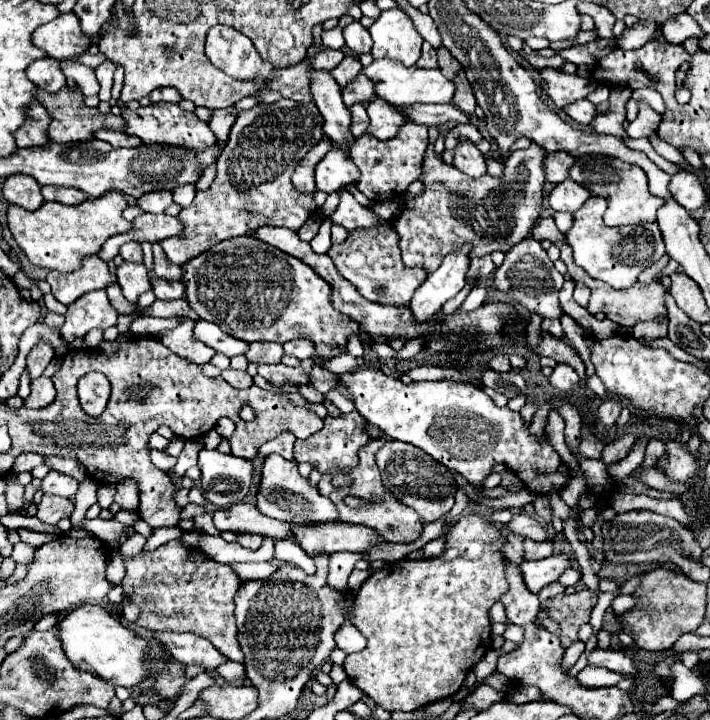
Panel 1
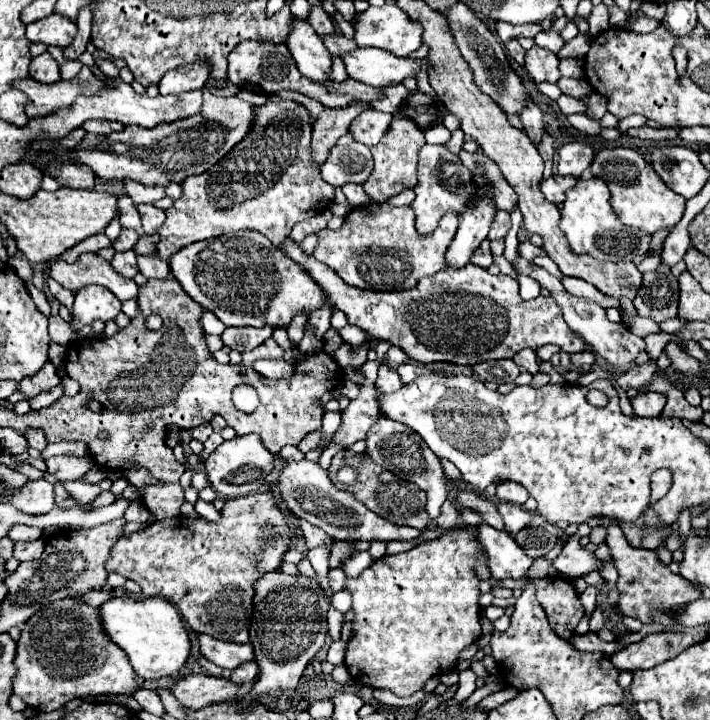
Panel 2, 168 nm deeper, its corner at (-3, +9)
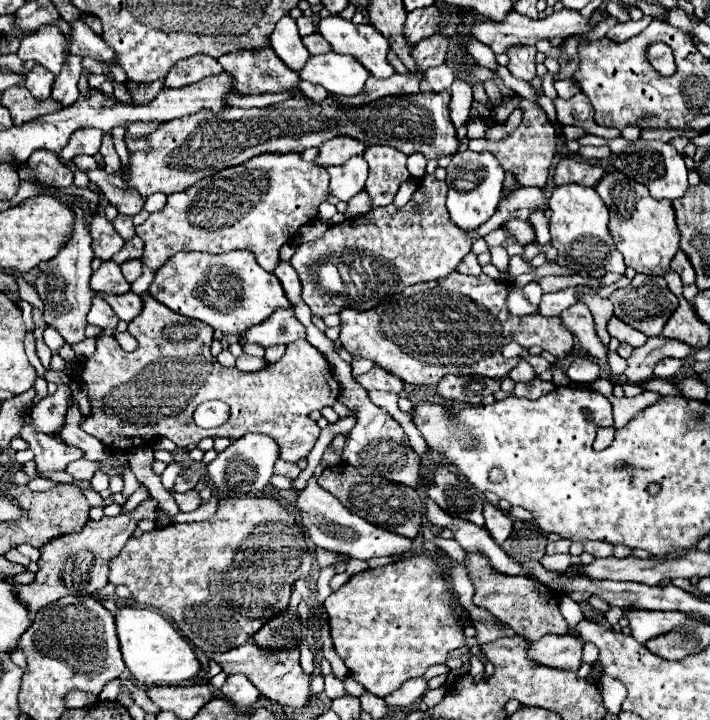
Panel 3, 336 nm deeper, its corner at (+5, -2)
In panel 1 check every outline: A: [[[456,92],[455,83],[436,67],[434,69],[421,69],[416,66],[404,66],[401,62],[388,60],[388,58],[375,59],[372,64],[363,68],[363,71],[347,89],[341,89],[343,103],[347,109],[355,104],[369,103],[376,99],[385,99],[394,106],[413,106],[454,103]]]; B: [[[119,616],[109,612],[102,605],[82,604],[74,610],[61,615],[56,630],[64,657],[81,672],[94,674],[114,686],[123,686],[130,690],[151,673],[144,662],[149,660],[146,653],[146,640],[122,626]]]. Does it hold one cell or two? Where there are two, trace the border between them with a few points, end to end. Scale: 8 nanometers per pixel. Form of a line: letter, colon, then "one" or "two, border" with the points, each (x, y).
A: two, border (362, 72), (374, 83), (374, 89), (378, 98)
B: one

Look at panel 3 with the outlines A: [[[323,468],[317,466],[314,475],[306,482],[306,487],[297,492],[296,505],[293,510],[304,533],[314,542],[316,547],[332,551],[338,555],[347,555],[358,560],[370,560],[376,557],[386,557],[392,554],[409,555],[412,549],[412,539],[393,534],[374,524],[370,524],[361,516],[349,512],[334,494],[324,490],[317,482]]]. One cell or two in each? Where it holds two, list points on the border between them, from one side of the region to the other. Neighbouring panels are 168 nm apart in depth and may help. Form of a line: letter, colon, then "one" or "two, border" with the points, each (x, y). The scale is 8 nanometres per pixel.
A: one

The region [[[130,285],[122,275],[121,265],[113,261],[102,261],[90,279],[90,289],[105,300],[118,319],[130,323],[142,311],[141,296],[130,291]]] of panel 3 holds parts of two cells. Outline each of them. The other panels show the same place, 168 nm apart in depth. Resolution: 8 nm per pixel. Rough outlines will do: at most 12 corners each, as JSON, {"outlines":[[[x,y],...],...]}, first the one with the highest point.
{"outlines":[[[102,261],[90,279],[90,289],[122,295],[130,285],[121,265]],[[97,296],[112,307],[118,319],[130,323],[142,311],[141,296]]]}

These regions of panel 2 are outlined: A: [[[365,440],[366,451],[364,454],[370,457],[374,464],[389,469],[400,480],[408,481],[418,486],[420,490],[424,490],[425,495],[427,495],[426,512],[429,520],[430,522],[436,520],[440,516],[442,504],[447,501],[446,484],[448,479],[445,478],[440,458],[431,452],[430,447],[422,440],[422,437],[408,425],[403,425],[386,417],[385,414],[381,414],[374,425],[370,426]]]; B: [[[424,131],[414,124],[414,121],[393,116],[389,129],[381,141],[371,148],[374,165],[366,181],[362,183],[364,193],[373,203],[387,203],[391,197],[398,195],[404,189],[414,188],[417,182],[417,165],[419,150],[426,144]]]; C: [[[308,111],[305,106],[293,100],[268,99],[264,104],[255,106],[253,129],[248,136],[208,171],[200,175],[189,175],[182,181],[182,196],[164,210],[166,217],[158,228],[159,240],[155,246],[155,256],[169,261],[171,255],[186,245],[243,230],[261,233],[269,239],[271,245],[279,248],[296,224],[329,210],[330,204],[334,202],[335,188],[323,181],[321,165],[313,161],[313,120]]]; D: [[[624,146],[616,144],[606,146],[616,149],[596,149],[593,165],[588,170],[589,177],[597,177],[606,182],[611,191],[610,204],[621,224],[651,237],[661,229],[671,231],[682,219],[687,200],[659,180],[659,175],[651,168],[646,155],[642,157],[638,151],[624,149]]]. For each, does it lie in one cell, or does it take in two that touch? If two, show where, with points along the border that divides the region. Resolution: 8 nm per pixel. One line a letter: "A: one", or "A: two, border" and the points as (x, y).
A: one
B: one
C: one
D: one

